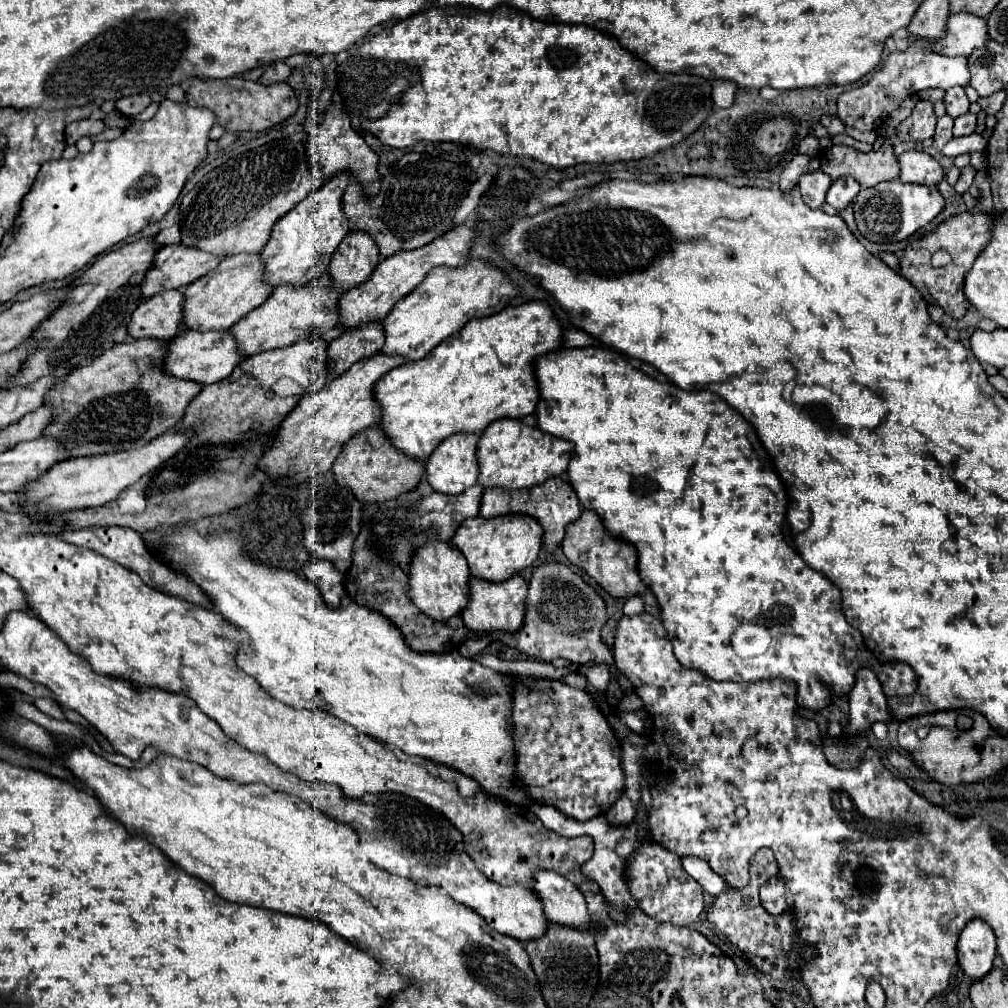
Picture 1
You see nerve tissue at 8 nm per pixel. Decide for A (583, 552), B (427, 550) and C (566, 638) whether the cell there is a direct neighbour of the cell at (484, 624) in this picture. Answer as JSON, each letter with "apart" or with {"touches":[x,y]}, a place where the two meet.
{"A":"apart","B":{"touches":[468,594]},"C":{"touches":[523,618]}}

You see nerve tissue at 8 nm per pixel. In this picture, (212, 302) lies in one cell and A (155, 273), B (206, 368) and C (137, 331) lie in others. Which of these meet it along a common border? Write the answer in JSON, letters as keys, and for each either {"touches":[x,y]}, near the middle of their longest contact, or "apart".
{"A":{"touches":[205,274]},"B":{"touches":[205,330]},"C":{"touches":[183,306]}}

